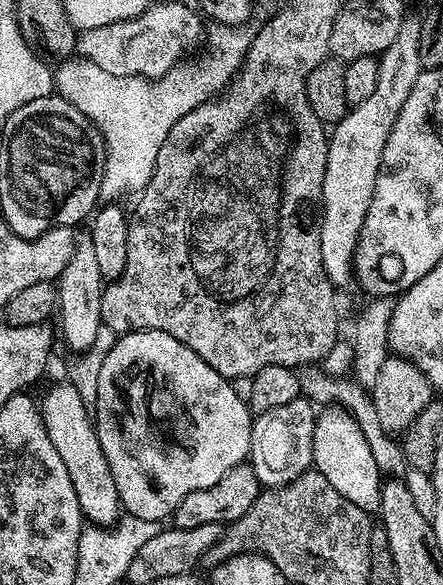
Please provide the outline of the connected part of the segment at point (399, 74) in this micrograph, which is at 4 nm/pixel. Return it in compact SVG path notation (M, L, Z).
M406 19L399 30L399 38L395 38L395 42L391 42L379 57L379 82L375 91L365 101L352 105L348 114L332 125L321 199L321 253L323 270L334 286L354 279L353 255L375 194L375 178L379 174L383 148L387 146L391 128L403 110L403 102L407 102L411 95L415 78L419 78L423 70L419 58L420 33L421 20Z

